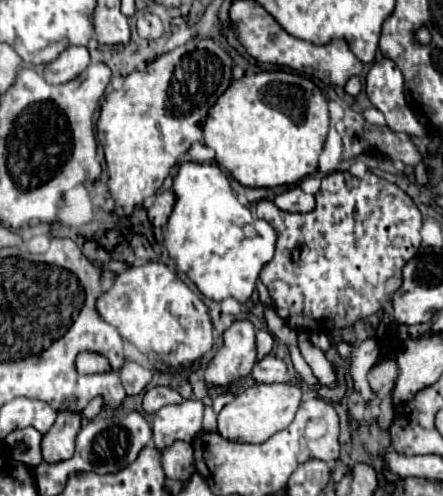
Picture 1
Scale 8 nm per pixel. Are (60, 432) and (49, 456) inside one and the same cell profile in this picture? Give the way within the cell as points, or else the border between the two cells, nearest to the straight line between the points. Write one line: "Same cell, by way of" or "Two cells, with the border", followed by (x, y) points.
Same cell, by way of (48, 442)

